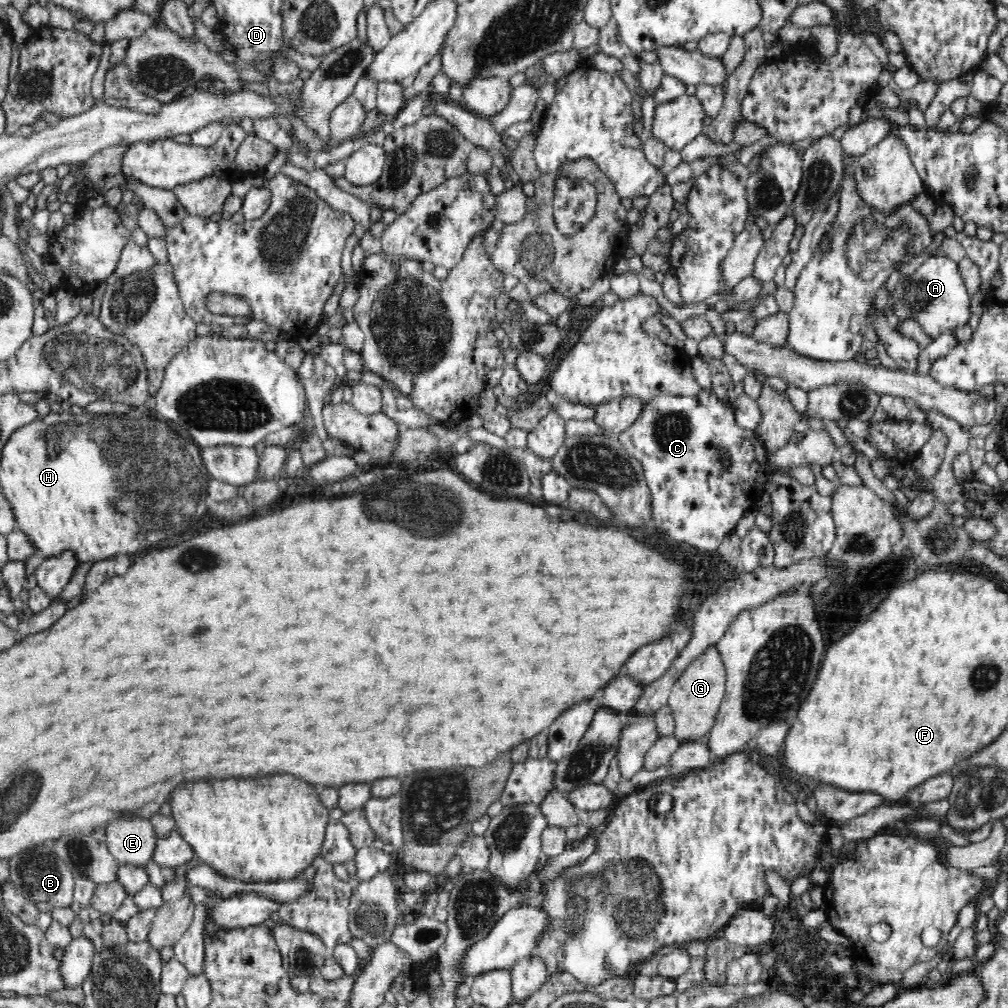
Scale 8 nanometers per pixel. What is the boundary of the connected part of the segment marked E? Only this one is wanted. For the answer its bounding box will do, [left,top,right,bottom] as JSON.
[106,816,157,867]

